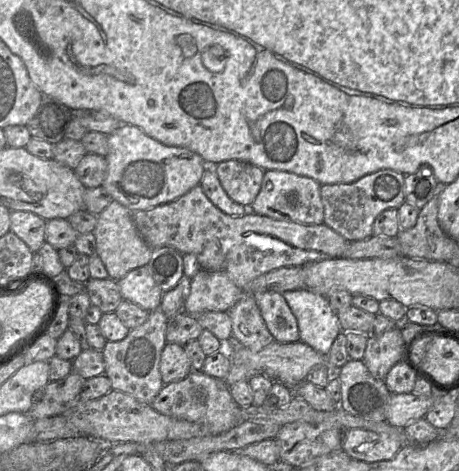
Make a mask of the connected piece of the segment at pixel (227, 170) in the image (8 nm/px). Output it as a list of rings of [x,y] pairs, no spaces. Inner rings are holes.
[[[226,160],[212,168],[231,200],[245,207],[253,203],[261,188],[262,168],[241,160]]]

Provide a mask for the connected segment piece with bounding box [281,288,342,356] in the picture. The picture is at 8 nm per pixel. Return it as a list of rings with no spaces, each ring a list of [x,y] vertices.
[[[307,288],[285,291],[281,295],[297,320],[300,341],[327,356],[333,341],[342,331],[336,312],[330,307],[327,298]]]

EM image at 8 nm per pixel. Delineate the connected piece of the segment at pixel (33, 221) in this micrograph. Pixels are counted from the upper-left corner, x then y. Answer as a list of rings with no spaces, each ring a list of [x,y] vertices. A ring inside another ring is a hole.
[[[29,211],[10,212],[10,231],[36,253],[45,243],[46,220]]]

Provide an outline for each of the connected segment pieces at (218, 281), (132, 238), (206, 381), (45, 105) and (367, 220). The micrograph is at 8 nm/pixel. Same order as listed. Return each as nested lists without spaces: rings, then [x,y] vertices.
[[[200,269],[189,279],[183,311],[189,315],[207,311],[228,312],[244,294],[224,273]]]
[[[112,201],[98,216],[93,230],[96,239],[96,254],[103,262],[109,278],[118,281],[129,271],[146,265],[152,248],[139,235],[132,219],[132,213],[117,201]]]
[[[192,371],[183,380],[164,384],[150,406],[163,415],[207,426],[210,435],[220,435],[243,422],[240,406],[231,396],[229,387],[224,380]]]
[[[42,95],[41,104],[34,117],[28,122],[32,137],[56,144],[65,139],[65,132],[73,112],[64,104]]]
[[[381,169],[348,184],[320,187],[323,224],[349,242],[372,236],[376,217],[386,209],[398,209],[405,202],[405,175],[391,169]]]

